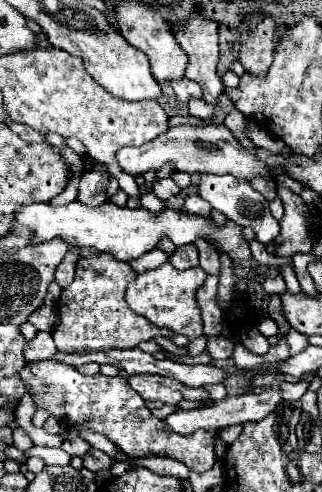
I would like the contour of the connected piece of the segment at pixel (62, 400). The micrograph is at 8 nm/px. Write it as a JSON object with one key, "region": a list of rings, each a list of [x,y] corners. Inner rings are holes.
{"region":[[[47,359],[27,363],[19,371],[25,389],[33,395],[35,407],[49,411],[51,417],[59,419],[65,429],[93,431],[111,439],[127,457],[171,457],[185,463],[195,473],[205,473],[217,461],[215,455],[215,433],[199,429],[191,435],[179,435],[167,431],[163,421],[157,419],[135,391],[127,385],[125,377],[107,377],[107,375],[83,375],[77,367]]]}

